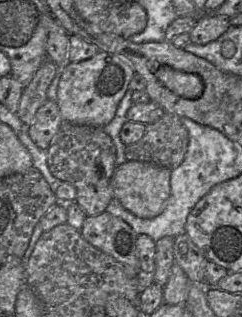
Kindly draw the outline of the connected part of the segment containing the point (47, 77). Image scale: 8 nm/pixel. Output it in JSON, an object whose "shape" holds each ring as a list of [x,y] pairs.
{"shape":[[[46,60],[35,72],[30,83],[23,88],[17,116],[25,126],[30,126],[37,110],[49,99],[47,90],[57,72],[57,66]]]}

